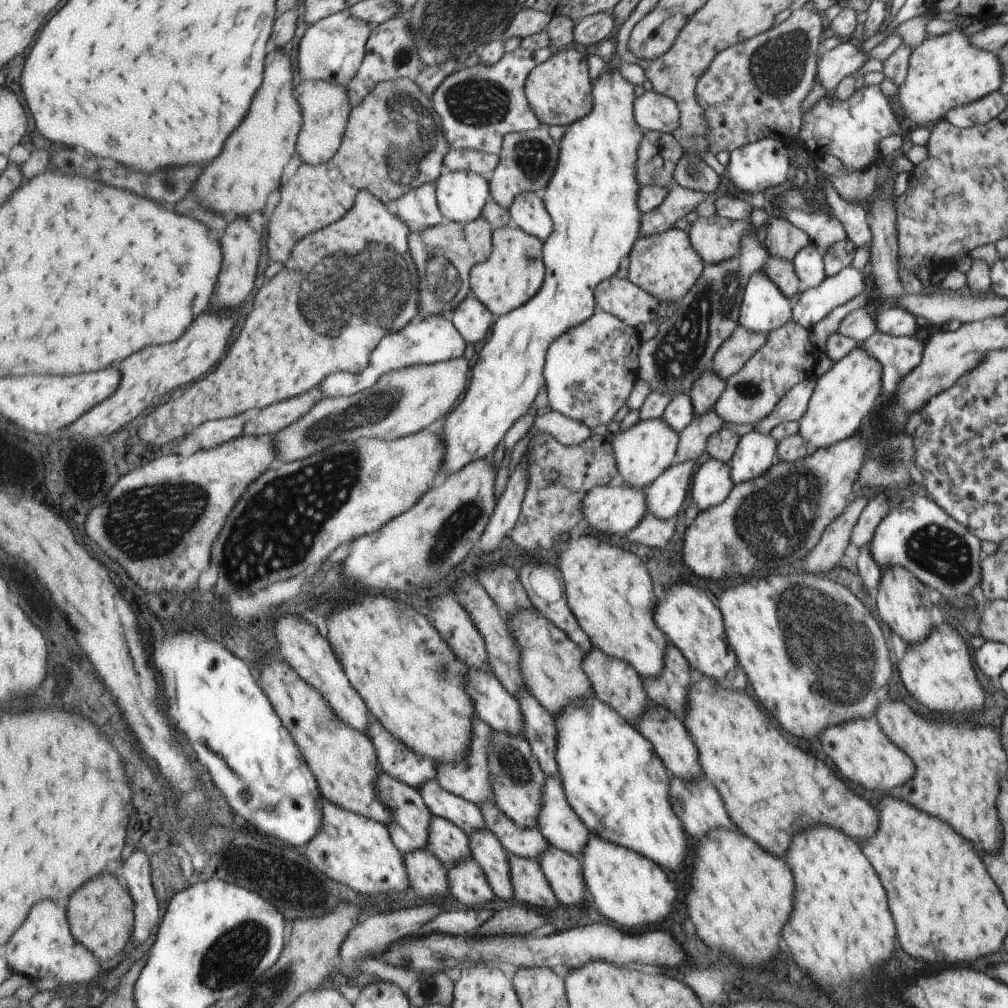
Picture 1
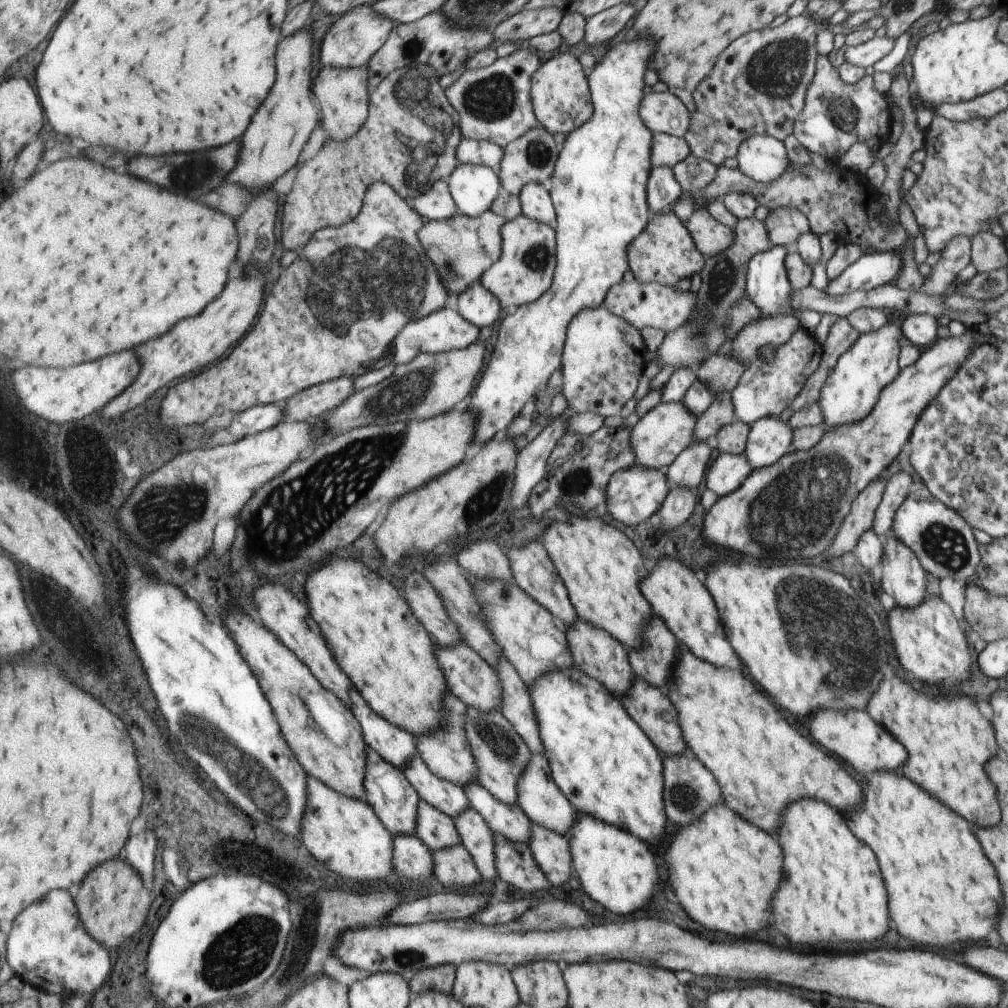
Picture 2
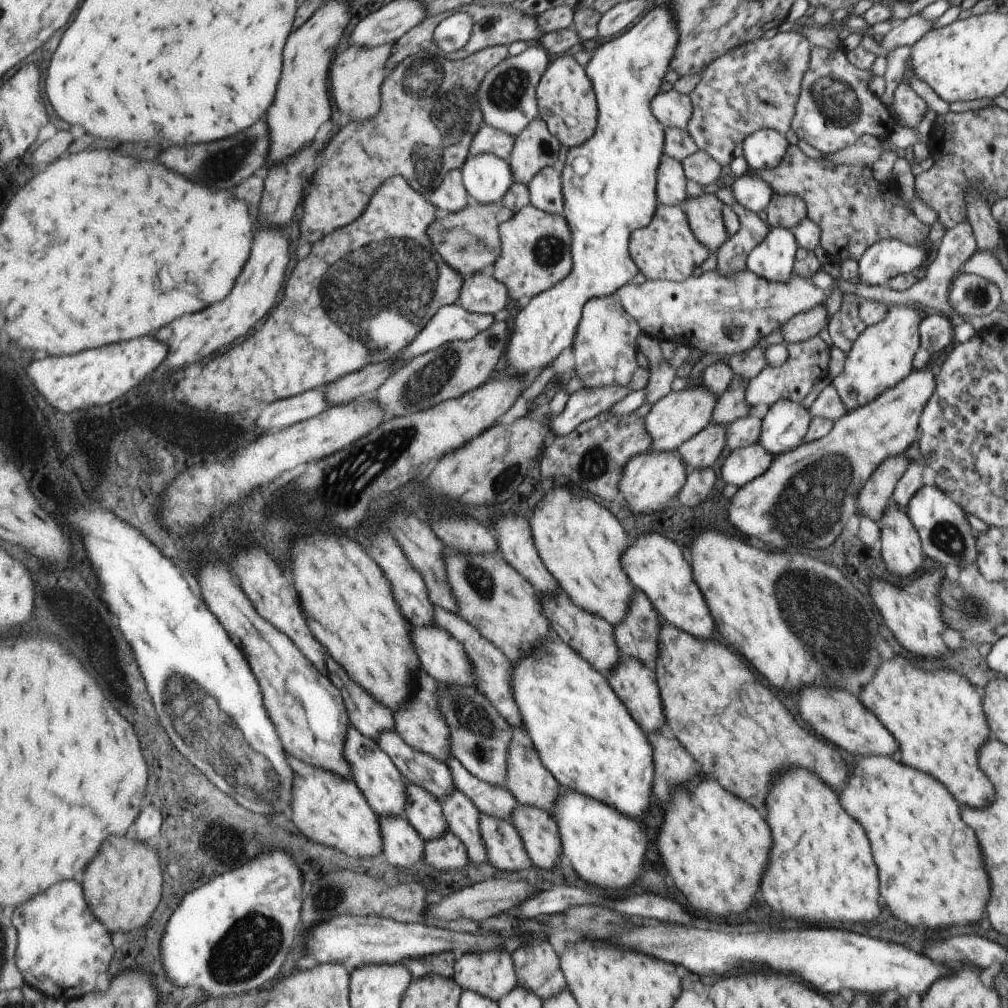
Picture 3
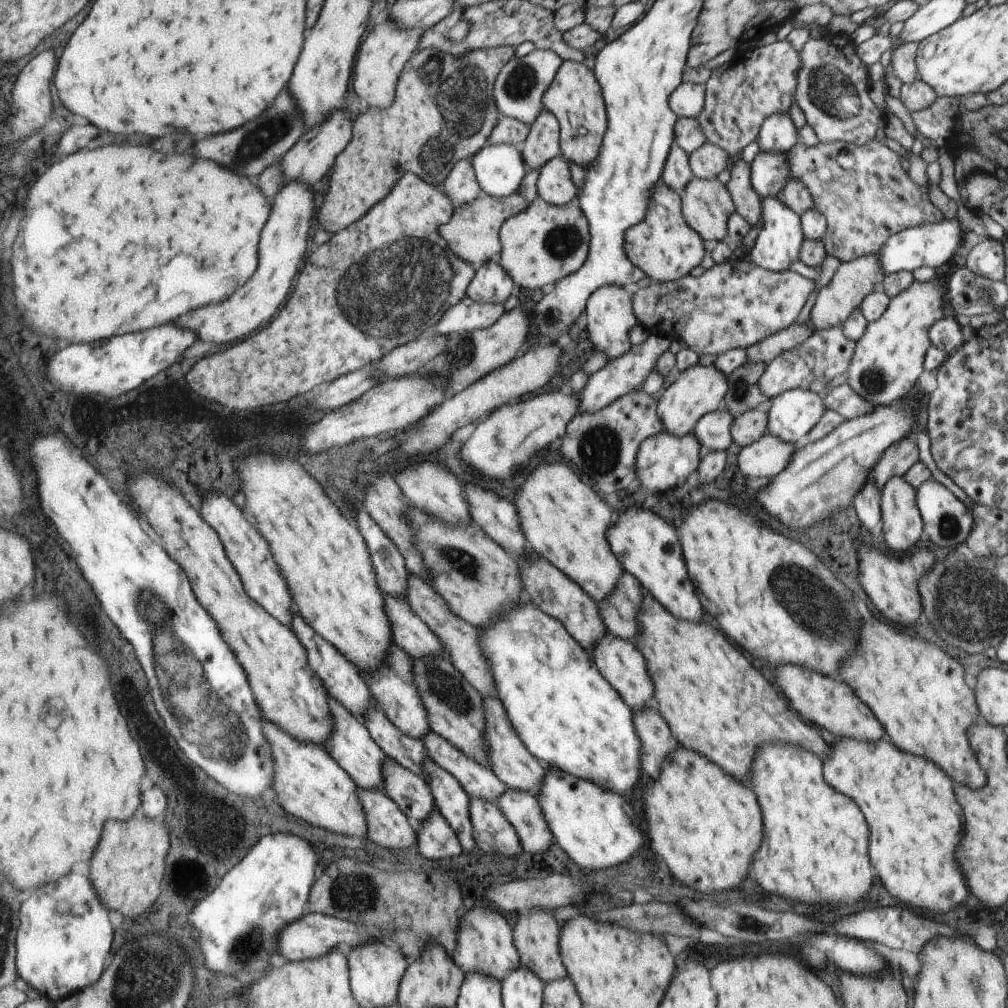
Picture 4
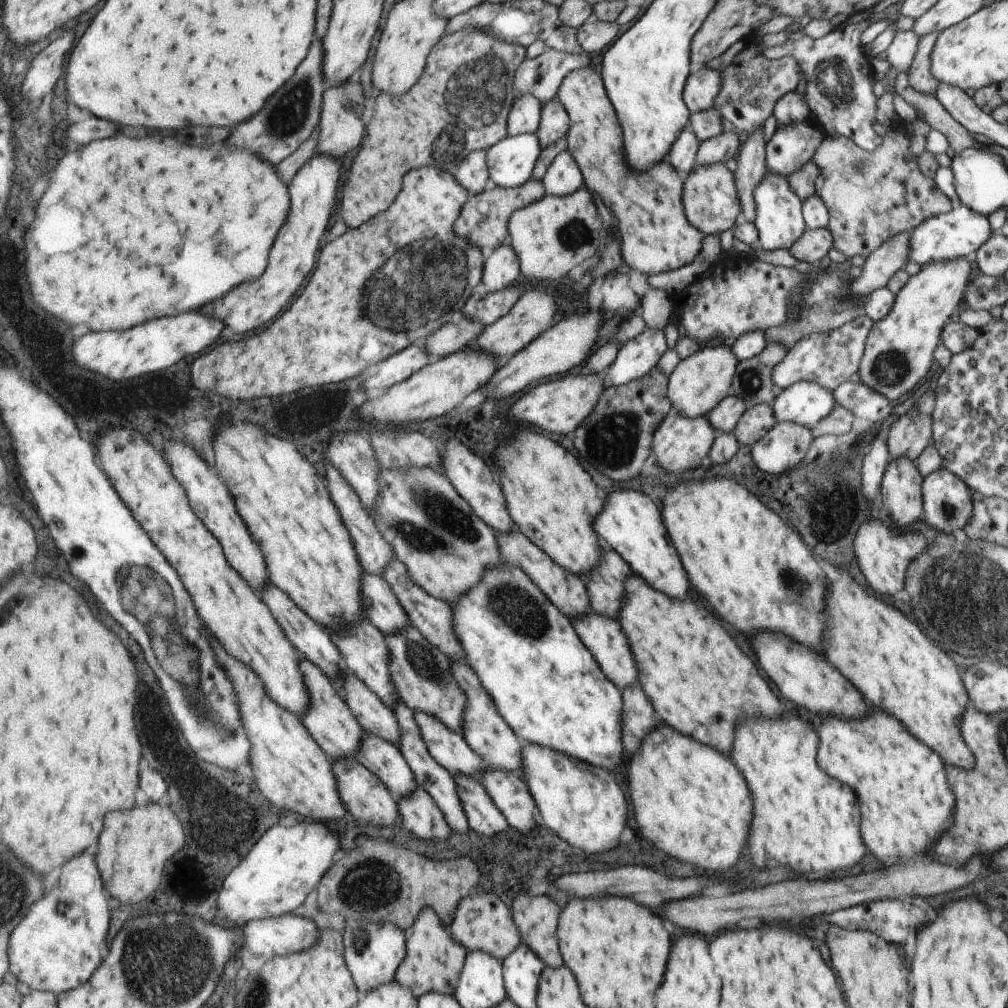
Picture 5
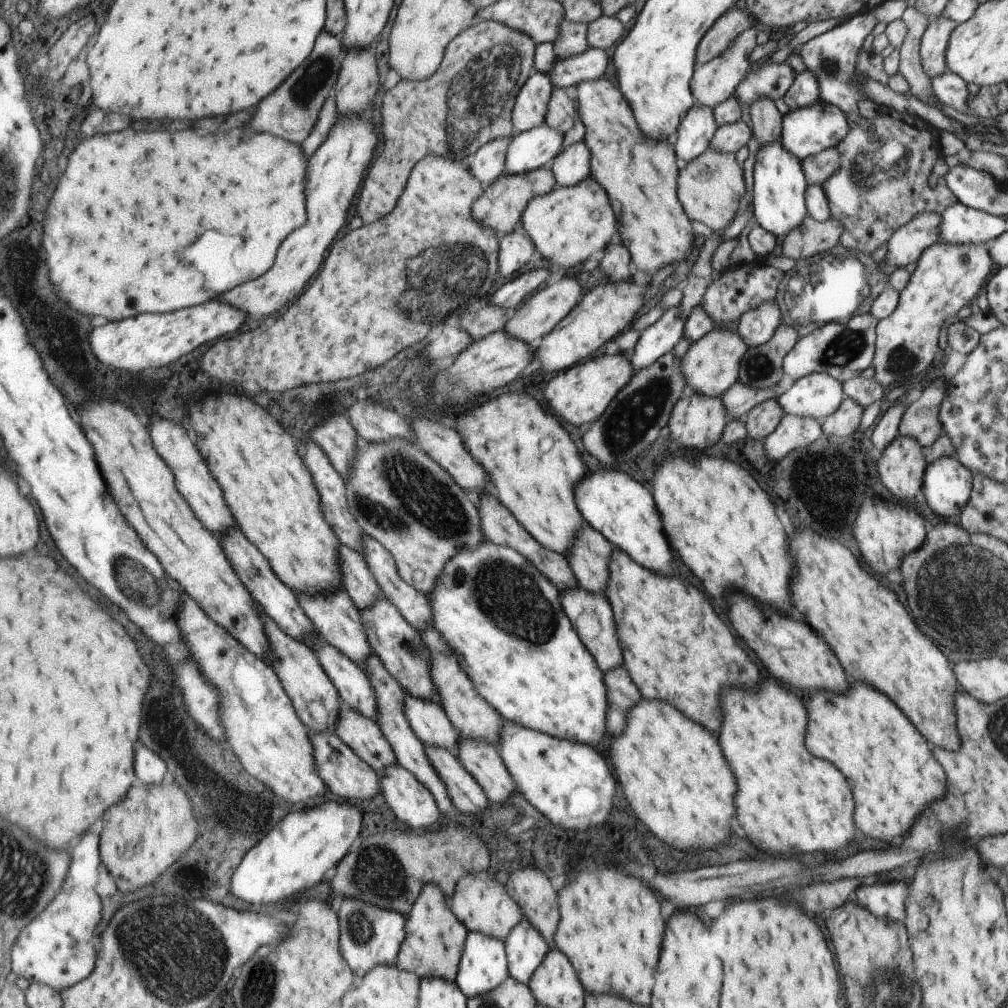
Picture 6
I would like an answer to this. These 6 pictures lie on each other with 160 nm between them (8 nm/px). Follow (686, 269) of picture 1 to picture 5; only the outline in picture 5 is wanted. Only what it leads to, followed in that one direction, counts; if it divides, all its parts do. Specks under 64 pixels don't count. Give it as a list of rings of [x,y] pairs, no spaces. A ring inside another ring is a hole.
[[[590,67],[572,70],[557,97],[563,101],[571,119],[565,136],[566,151],[583,172],[583,186],[593,190],[611,214],[615,214],[615,234],[619,237],[619,253],[625,267],[653,276],[701,259],[706,234],[685,220],[685,175],[678,173],[667,160],[645,172],[629,168],[623,151],[623,128],[619,128],[615,107],[600,75]]]

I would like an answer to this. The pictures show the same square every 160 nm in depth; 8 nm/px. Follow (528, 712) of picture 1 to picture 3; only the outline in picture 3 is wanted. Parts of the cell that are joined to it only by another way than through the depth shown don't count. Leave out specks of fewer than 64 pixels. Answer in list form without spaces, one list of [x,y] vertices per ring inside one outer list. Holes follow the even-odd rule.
[[[441,605],[434,606],[436,624],[439,628],[450,632],[464,646],[468,657],[471,659],[476,686],[480,692],[491,701],[491,704],[510,725],[524,728],[524,722],[521,718],[511,684],[510,672],[513,664],[507,658],[507,655],[502,650],[499,650],[488,638],[485,638],[477,628],[470,622],[467,622],[461,615],[451,612]]]

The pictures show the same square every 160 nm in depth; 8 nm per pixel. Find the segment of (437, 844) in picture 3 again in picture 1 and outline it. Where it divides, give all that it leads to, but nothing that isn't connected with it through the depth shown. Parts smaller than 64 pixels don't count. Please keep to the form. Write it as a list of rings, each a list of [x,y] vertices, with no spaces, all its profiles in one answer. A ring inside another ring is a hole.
[[[473,856],[456,862],[448,869],[450,893],[466,907],[485,906],[495,900],[483,867]]]

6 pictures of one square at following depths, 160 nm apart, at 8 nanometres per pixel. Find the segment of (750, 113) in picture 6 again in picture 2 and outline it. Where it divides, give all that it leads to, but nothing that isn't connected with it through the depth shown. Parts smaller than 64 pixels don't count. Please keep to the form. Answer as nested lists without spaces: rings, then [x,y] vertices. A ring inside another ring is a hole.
[[[751,217],[748,219],[736,219],[736,223],[731,228],[733,230],[733,240],[723,252],[714,254],[705,261],[704,268],[699,274],[701,283],[696,291],[697,313],[692,320],[673,332],[664,334],[663,341],[657,349],[646,355],[650,361],[655,361],[660,368],[672,366],[673,369],[679,367],[699,366],[705,358],[713,356],[717,348],[727,339],[727,316],[731,308],[737,301],[743,300],[745,279],[747,277],[747,262],[757,253],[769,249],[771,242],[767,237],[767,228],[764,221]]]

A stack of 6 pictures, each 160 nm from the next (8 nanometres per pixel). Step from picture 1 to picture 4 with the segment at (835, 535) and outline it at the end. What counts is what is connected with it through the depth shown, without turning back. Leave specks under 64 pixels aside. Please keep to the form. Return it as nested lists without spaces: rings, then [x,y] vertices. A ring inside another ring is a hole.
[[[912,436],[889,445],[876,462],[875,468],[871,470],[878,489],[881,490],[889,477],[903,476],[909,467],[917,461],[917,445]]]

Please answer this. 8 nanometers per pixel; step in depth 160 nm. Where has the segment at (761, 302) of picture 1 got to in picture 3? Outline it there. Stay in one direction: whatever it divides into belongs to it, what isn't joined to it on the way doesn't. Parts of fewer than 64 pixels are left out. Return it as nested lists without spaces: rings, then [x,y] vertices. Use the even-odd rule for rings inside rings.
[[[768,227],[767,236],[748,254],[746,268],[768,281],[787,281],[791,270],[794,269],[793,256],[795,256],[795,250],[798,248],[796,237],[789,232],[788,228]]]

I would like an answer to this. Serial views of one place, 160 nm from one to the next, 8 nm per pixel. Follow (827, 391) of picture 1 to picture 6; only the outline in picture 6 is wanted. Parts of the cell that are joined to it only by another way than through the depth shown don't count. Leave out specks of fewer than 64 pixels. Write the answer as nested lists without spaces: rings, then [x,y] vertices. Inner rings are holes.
[[[933,243],[920,254],[920,258],[916,261],[915,269],[910,274],[905,288],[898,293],[898,303],[895,310],[888,317],[880,319],[875,328],[875,356],[872,358],[873,378],[880,382],[883,389],[887,390],[888,386],[895,384],[895,382],[905,384],[907,378],[917,376],[919,372],[923,372],[929,366],[935,352],[939,350],[937,338],[940,338],[939,328],[941,328],[943,320],[949,318],[949,316],[955,316],[955,312],[961,306],[970,304],[969,300],[985,284],[987,274],[991,274],[993,261],[988,253],[987,246],[988,244],[983,243]]]

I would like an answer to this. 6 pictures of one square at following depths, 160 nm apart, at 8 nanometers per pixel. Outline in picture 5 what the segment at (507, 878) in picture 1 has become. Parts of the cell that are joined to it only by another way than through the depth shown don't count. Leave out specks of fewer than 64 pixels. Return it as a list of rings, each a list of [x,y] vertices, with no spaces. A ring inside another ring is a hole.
[[[396,698],[394,713],[398,718],[401,727],[400,746],[401,752],[405,755],[409,766],[415,773],[419,785],[424,786],[425,790],[437,801],[439,808],[443,811],[449,826],[457,832],[467,832],[470,828],[468,814],[465,812],[464,804],[461,802],[456,778],[450,770],[447,770],[430,752],[428,744],[424,741],[420,726],[416,721],[416,713],[401,698]]]

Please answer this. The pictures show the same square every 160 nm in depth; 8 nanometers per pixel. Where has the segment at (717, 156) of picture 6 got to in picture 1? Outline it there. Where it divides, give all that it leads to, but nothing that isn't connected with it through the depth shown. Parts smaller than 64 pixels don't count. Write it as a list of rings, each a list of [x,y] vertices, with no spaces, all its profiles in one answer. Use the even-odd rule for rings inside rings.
[[[698,217],[687,229],[695,252],[705,265],[728,261],[740,251],[743,235],[752,231],[748,221],[729,221],[724,217]]]

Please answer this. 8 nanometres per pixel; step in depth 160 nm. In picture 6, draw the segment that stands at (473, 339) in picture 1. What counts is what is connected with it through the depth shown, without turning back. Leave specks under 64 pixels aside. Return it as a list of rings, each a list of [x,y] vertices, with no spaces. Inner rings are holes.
[[[519,224],[513,232],[506,234],[500,240],[500,276],[506,276],[507,278],[517,276],[517,272],[521,272],[531,262],[533,254],[537,251],[538,248],[535,241],[526,231],[523,224]]]

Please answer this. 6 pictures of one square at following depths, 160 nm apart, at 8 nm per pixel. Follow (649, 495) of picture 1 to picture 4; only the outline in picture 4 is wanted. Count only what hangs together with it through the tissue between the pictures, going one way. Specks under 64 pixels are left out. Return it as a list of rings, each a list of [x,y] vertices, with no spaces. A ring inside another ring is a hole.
[[[722,406],[704,414],[694,424],[692,433],[704,451],[725,451],[732,443],[730,424],[733,416]]]

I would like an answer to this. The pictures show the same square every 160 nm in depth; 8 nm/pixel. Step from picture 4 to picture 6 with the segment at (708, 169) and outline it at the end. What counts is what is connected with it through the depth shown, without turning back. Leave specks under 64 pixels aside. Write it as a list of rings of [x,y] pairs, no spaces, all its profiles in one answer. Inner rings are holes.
[[[739,118],[731,124],[717,127],[708,146],[722,153],[734,154],[741,146],[749,142],[751,136],[752,130],[746,118]]]

